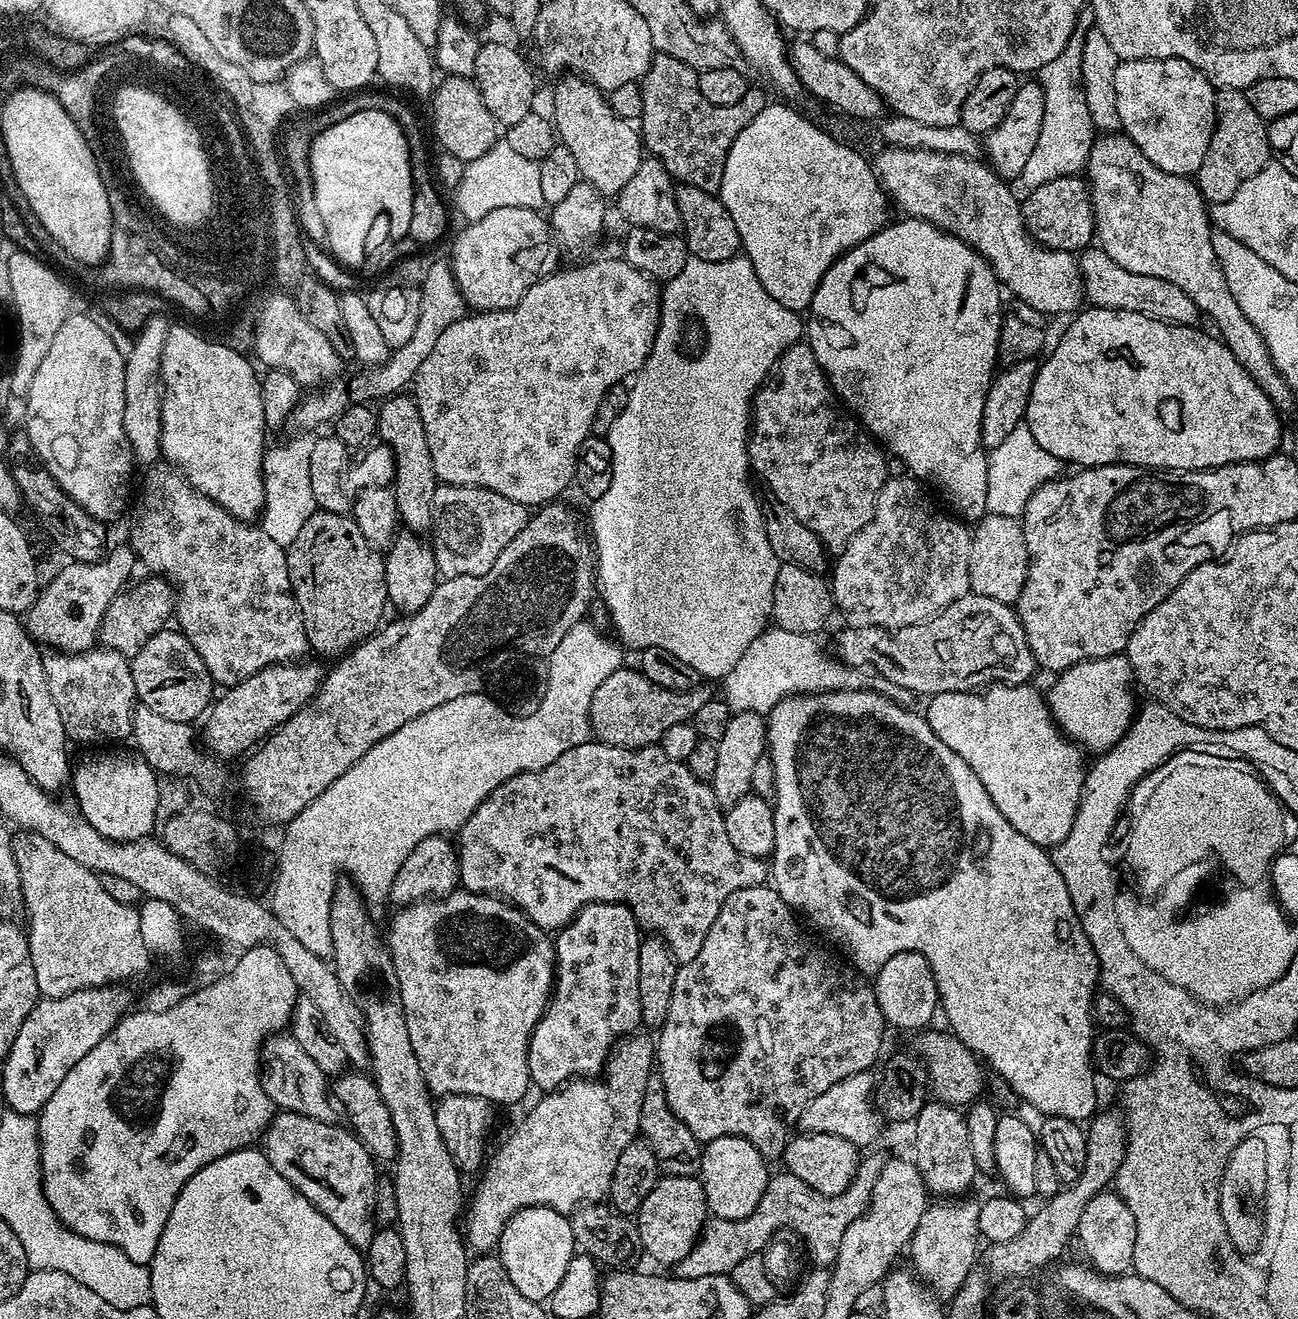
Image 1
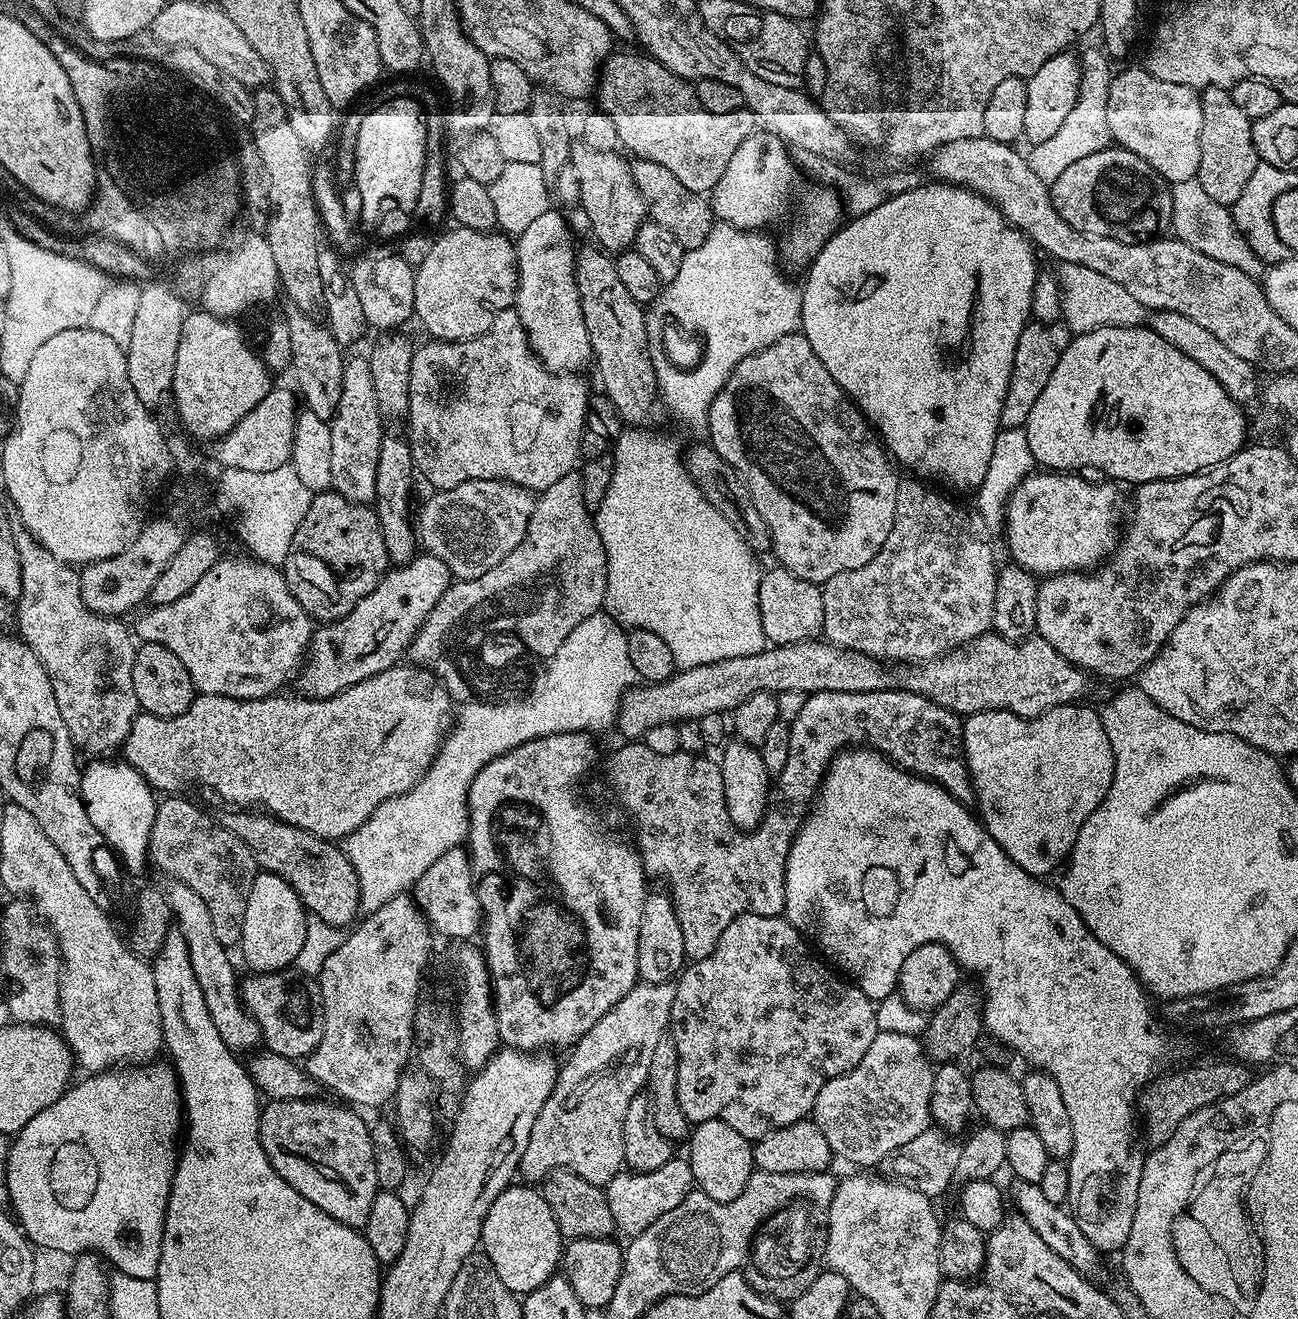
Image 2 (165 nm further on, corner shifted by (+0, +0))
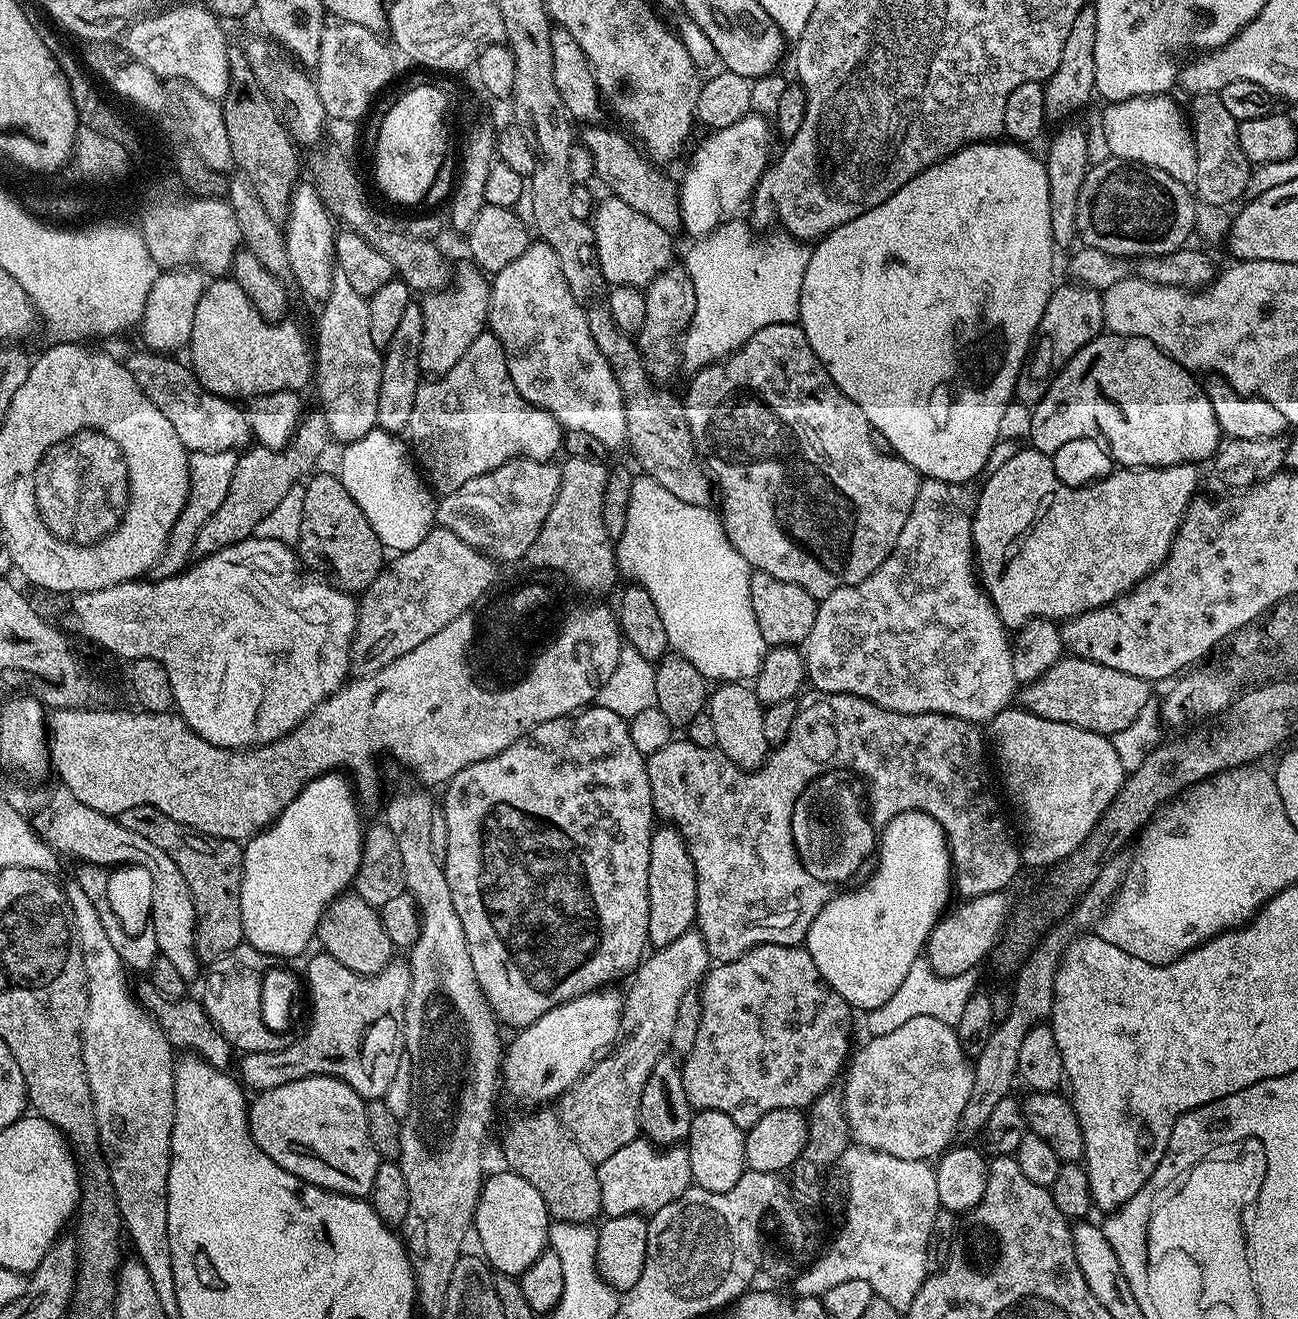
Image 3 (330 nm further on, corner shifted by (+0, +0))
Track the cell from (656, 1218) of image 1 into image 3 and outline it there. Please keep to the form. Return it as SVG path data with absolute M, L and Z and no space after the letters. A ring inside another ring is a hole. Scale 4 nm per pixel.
M647 1138L626 1142L622 1150L610 1154L597 1167L598 1186L602 1186L601 1213L605 1217L626 1214L651 1214L670 1206L694 1181L688 1149L684 1146L657 1146Z

